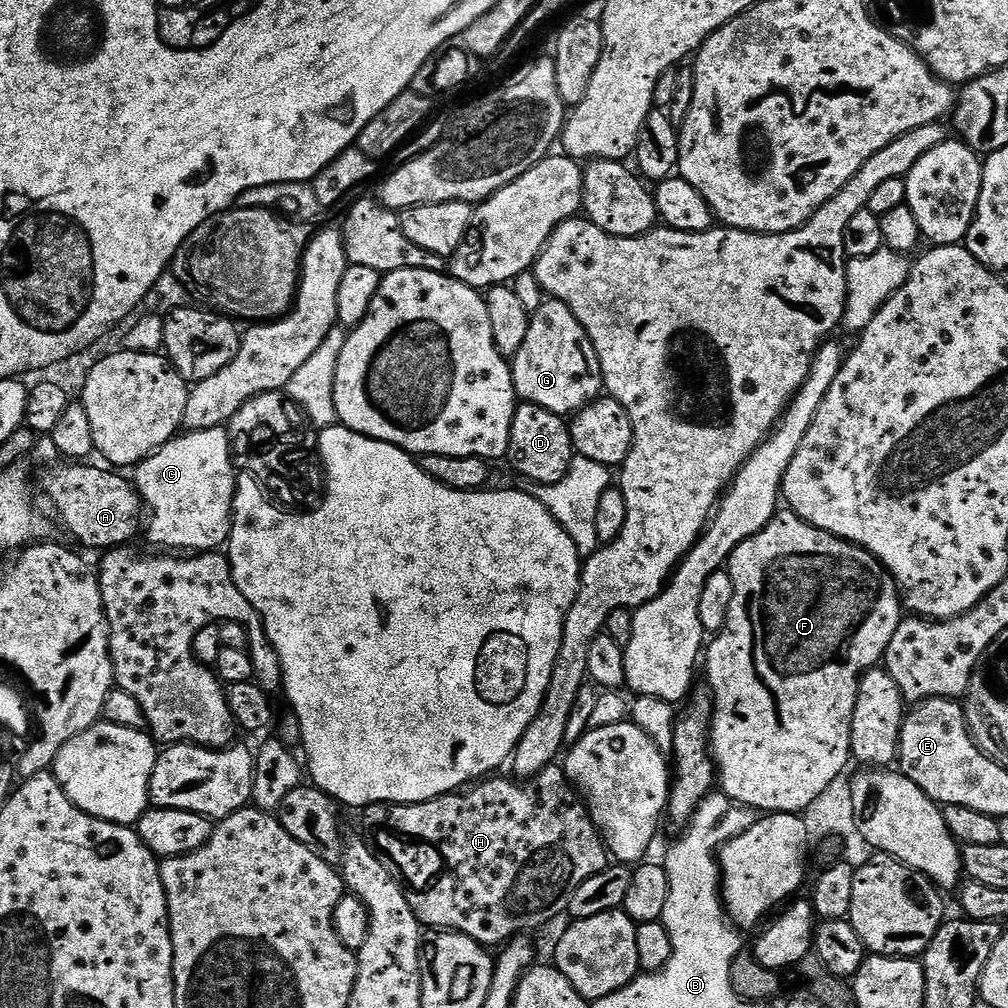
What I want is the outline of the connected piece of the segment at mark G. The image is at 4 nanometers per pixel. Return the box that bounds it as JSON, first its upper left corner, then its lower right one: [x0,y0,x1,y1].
[510,299,605,418]

